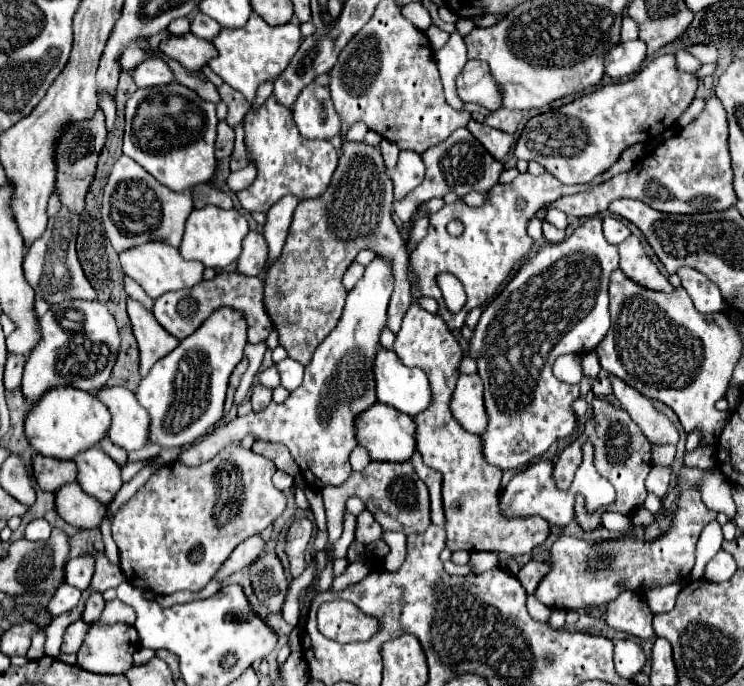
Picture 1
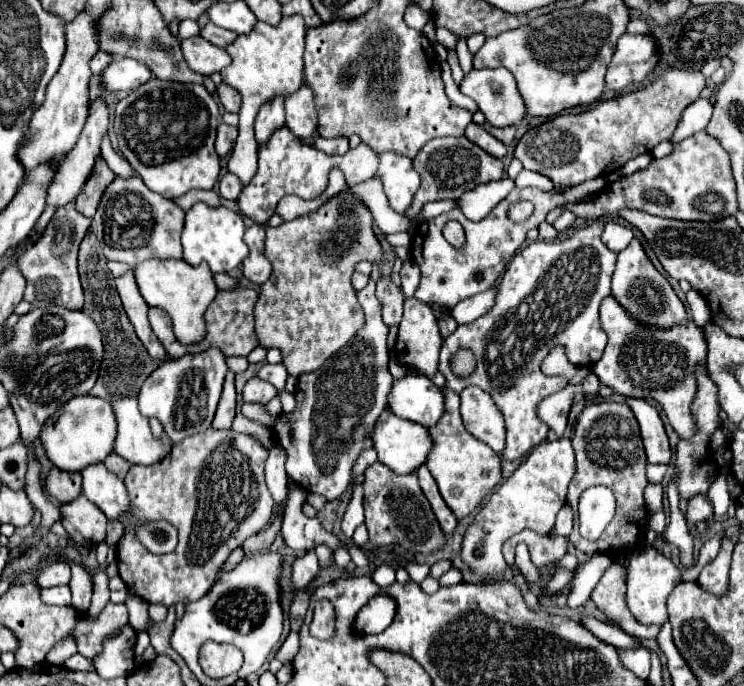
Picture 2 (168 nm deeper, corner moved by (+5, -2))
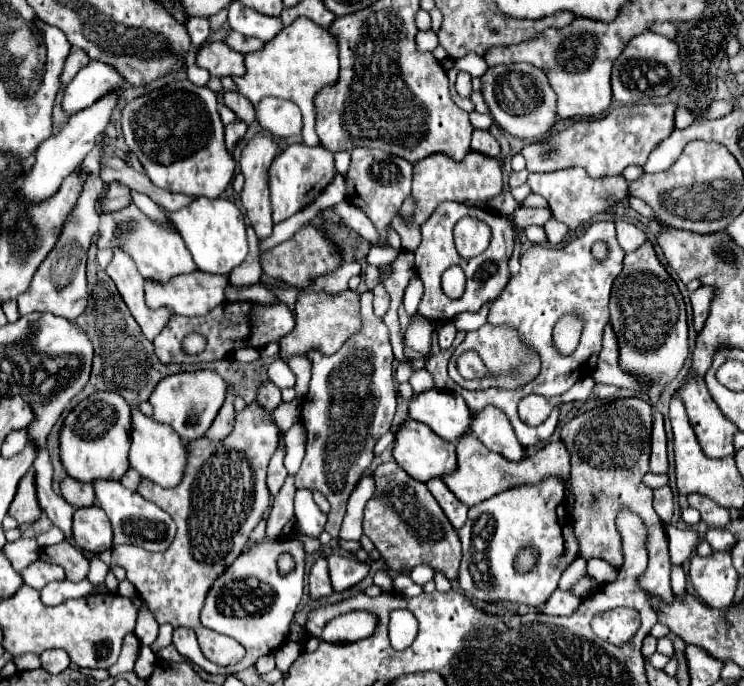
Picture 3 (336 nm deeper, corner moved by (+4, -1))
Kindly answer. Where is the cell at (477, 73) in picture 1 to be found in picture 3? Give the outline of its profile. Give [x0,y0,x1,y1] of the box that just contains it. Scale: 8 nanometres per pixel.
[483,62,557,140]

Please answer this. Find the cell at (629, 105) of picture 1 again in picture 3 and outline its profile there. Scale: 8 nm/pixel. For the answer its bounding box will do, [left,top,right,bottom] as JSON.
[521,104,677,178]

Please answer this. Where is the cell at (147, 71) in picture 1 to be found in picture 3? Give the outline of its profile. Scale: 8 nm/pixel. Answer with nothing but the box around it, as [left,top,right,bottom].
[61,62,121,114]

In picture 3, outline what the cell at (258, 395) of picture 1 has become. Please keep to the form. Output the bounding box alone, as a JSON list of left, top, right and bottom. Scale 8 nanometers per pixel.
[257,384,281,410]

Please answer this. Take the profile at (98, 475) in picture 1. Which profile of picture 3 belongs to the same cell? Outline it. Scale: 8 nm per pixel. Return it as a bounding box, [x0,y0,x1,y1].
[93,480,175,552]

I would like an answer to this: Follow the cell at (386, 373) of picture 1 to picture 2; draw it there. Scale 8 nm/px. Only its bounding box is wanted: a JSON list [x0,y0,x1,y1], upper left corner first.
[388,373,444,427]

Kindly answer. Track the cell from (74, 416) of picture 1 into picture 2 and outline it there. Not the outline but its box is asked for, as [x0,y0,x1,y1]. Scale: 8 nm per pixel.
[42,395,116,471]

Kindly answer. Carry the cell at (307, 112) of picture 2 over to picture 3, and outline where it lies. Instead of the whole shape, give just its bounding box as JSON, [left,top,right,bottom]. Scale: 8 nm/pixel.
[255,98,303,138]

